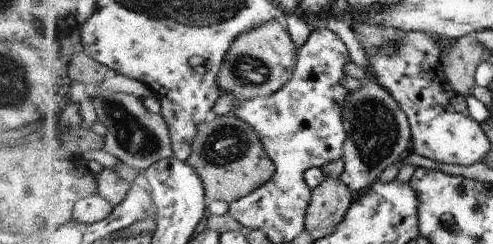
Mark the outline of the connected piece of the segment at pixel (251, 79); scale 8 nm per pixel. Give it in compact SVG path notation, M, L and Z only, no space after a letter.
M269 21L241 35L236 43L233 43L220 73L220 88L224 93L231 93L241 99L273 97L293 79L297 54L297 47L287 26L281 21Z

